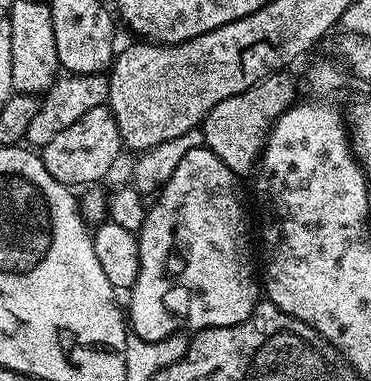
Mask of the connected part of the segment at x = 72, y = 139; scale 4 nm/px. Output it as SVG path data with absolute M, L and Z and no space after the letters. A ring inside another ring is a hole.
M102 105L83 113L79 121L75 121L68 129L63 129L63 133L58 133L40 152L40 156L47 165L47 173L51 173L55 181L64 183L70 189L78 189L81 186L84 188L86 185L100 184L97 182L116 165L121 151L123 152L123 144L119 125L108 106Z

